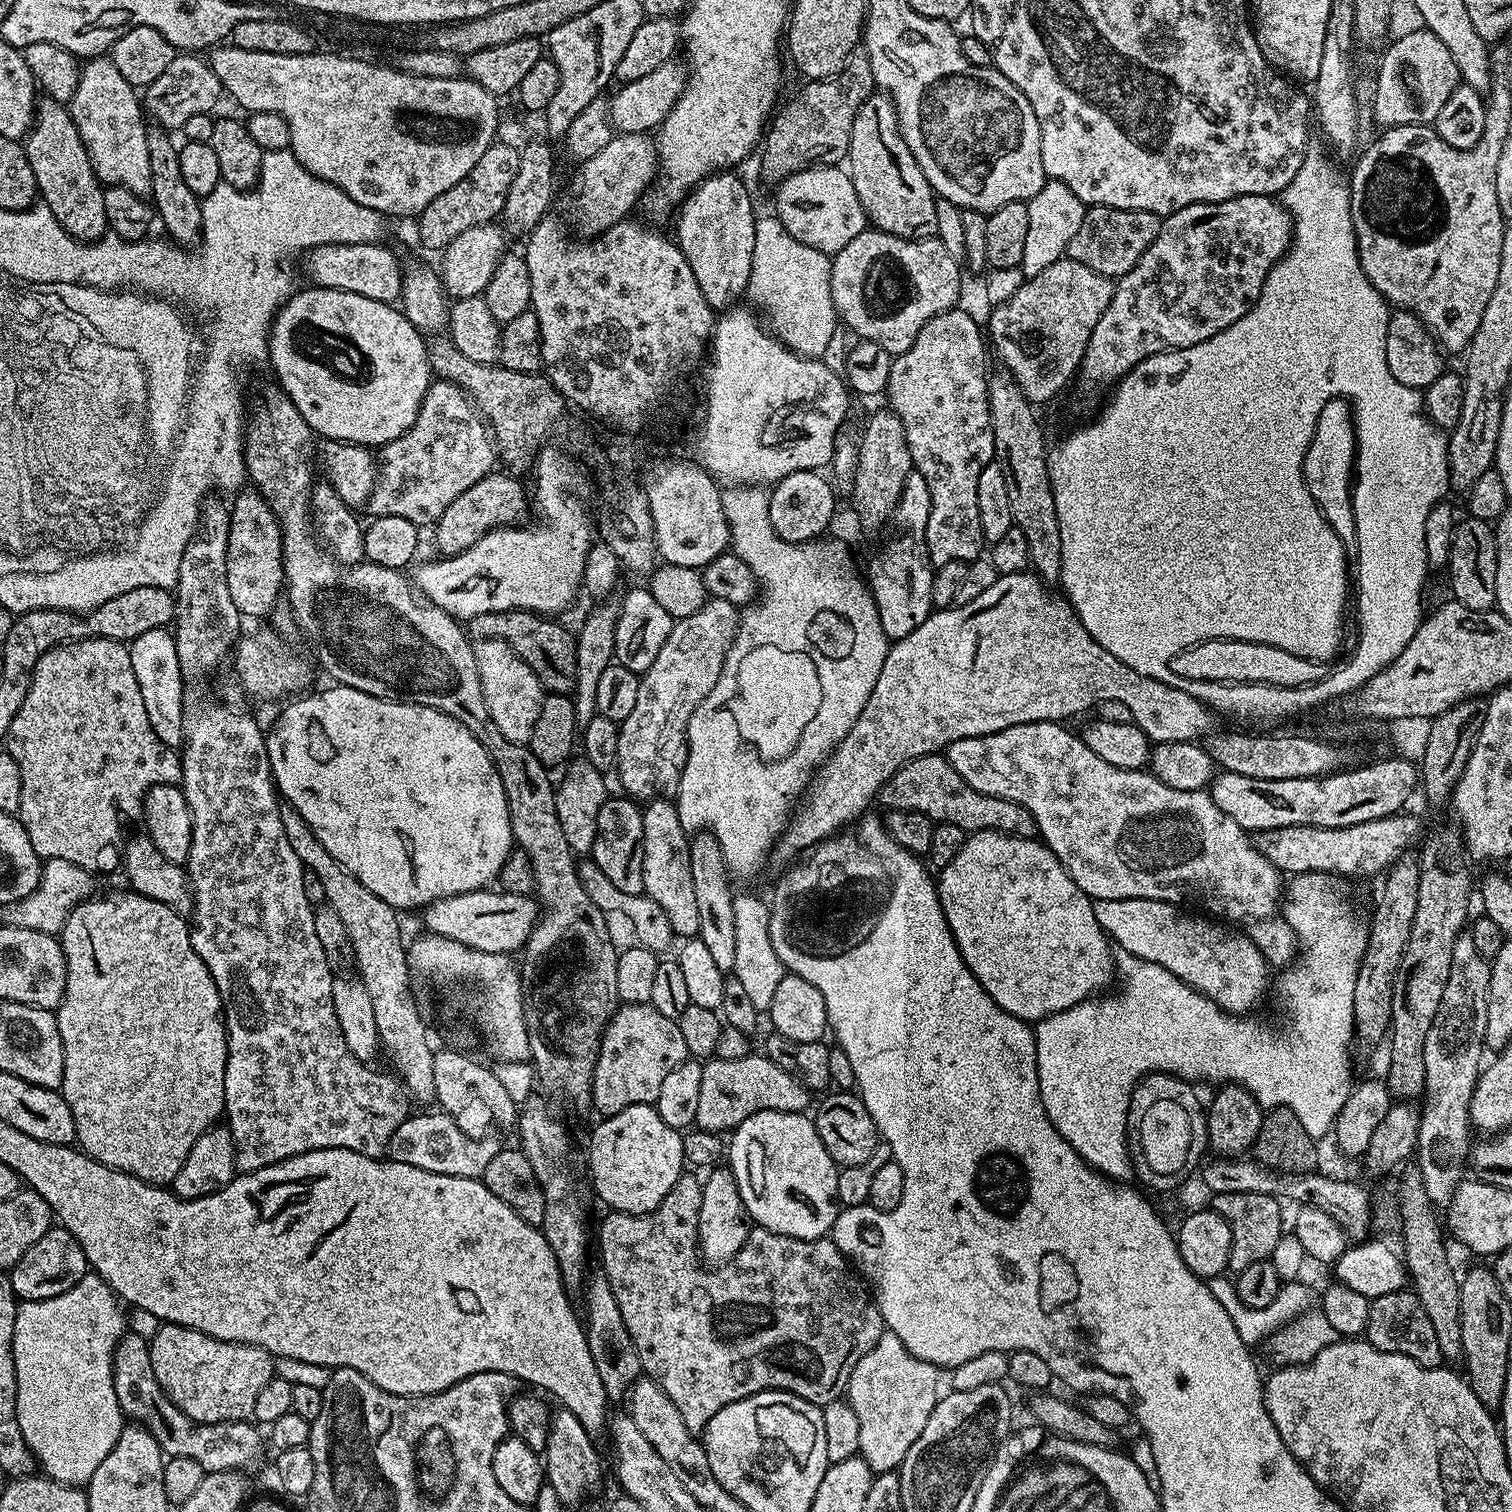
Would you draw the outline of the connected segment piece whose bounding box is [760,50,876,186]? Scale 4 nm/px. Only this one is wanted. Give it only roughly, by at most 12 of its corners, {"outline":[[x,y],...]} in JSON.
{"outline":[[864,50],[805,85],[763,137],[771,186],[839,165],[876,88]]}

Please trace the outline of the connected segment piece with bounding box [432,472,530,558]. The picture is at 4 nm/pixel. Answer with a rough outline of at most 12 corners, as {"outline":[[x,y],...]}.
{"outline":[[491,472],[443,511],[434,531],[441,557],[489,531],[519,523],[527,489]]}

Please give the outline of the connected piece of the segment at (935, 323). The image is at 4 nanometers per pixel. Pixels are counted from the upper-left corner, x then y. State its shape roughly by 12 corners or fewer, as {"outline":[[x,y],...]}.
{"outline":[[957,306],[893,359],[887,407],[930,486],[933,565],[981,559],[996,458],[982,324]]}

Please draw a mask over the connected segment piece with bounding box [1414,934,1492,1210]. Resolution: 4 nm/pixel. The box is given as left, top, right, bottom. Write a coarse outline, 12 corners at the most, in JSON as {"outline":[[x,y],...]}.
{"outline":[[1459,935],[1424,1043],[1414,1153],[1447,1209],[1470,1156],[1492,965]]}

